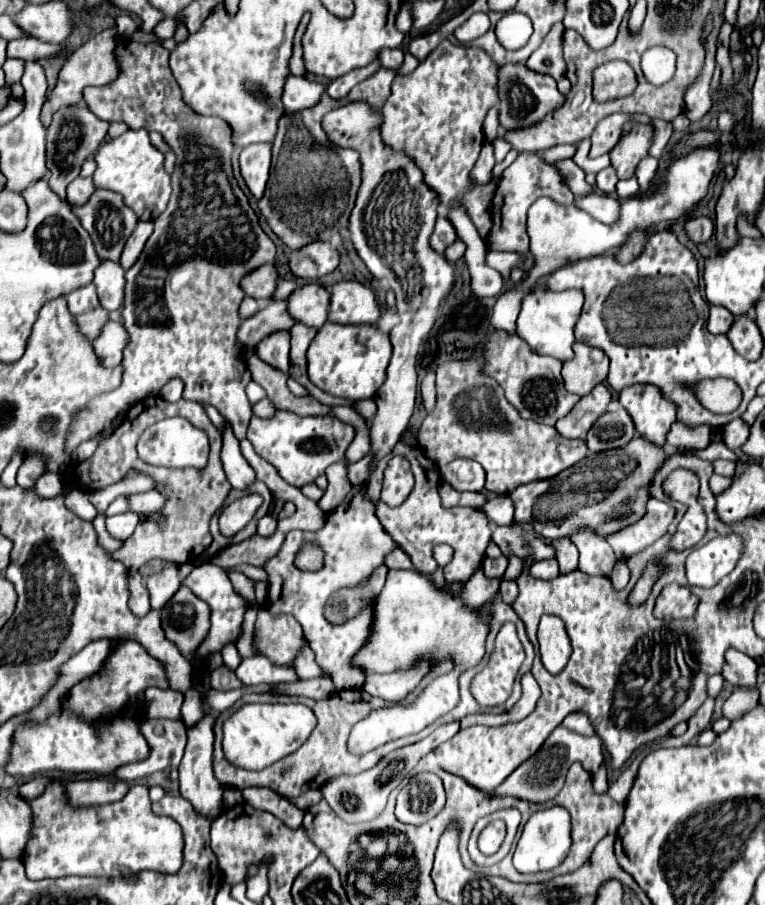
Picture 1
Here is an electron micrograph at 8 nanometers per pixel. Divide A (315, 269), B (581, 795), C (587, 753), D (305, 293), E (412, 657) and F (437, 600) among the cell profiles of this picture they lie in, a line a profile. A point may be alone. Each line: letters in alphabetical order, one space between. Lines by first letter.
A
B
C
D
E F

